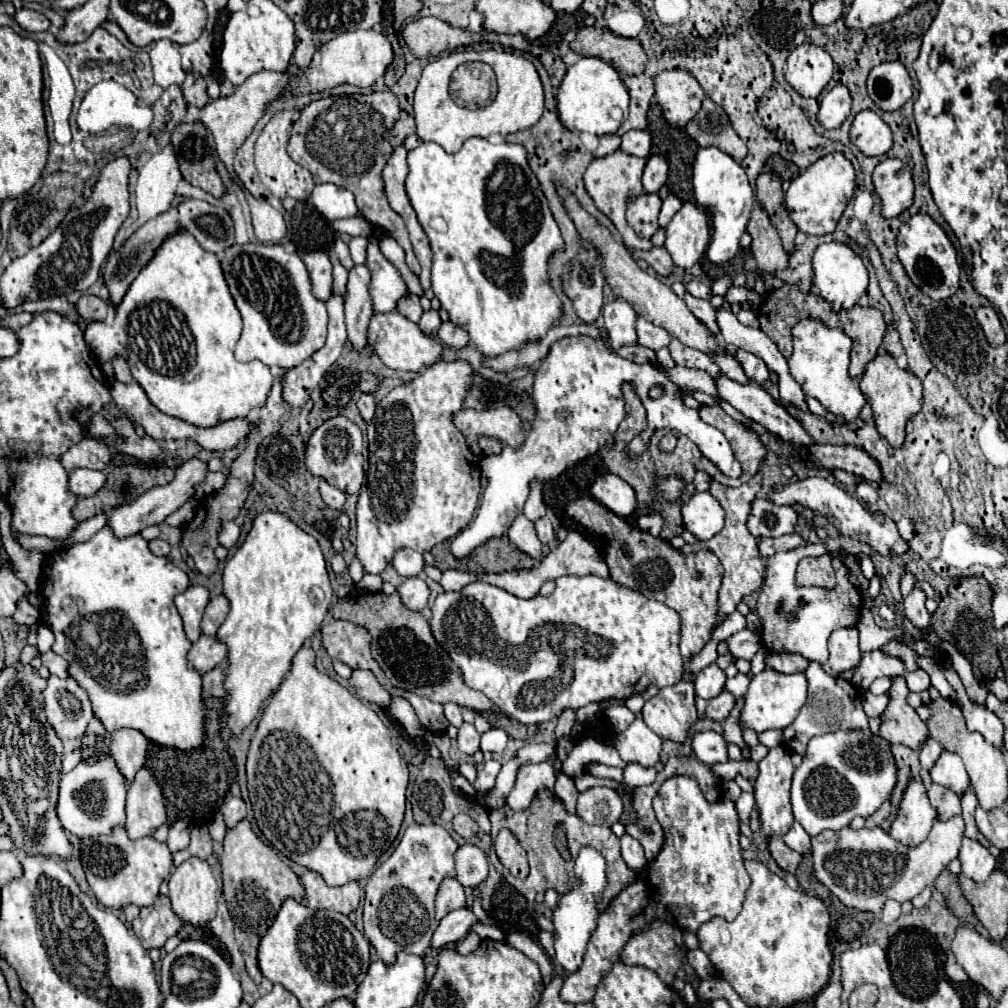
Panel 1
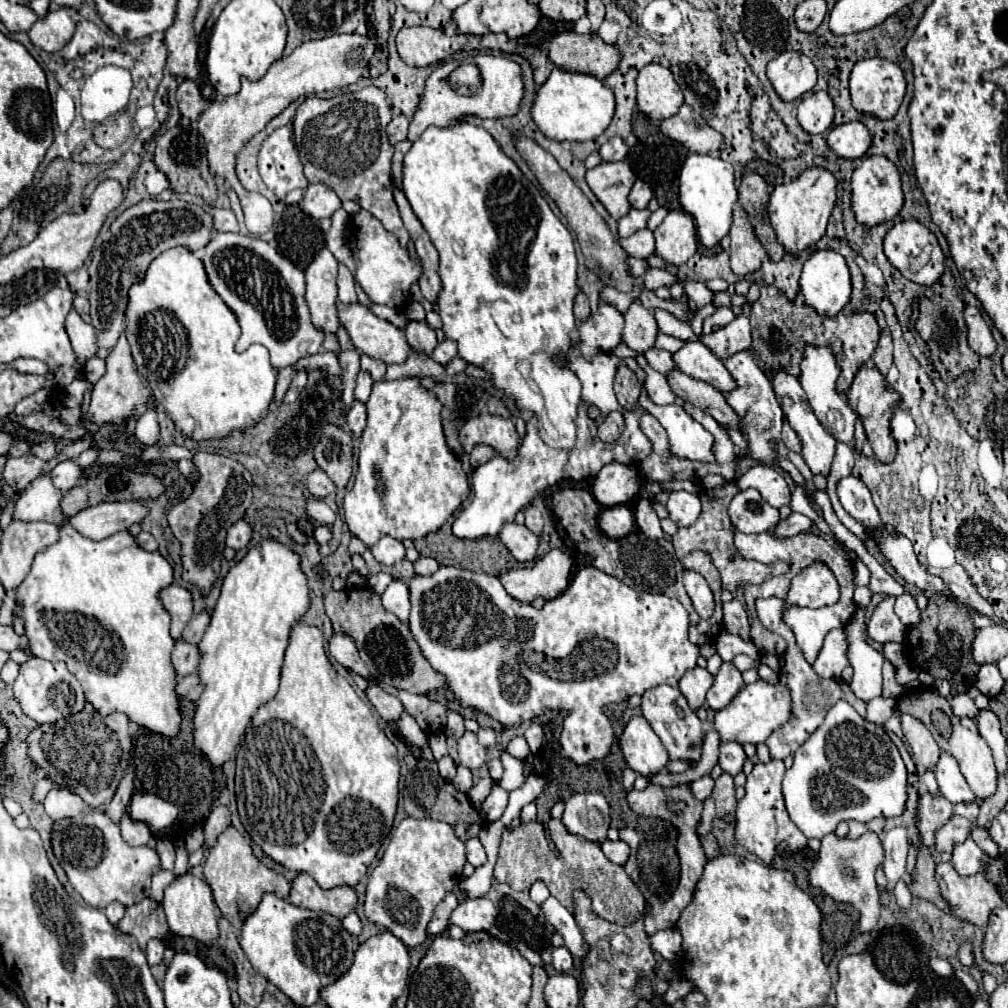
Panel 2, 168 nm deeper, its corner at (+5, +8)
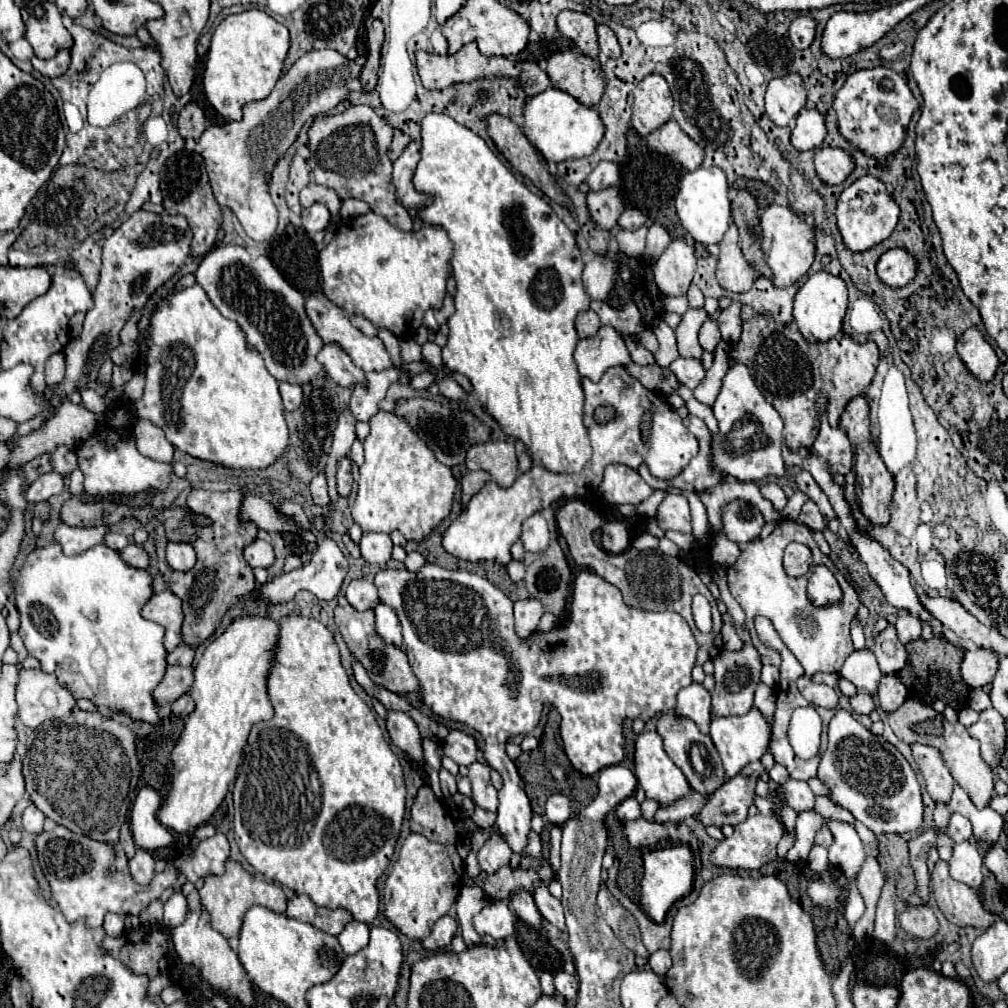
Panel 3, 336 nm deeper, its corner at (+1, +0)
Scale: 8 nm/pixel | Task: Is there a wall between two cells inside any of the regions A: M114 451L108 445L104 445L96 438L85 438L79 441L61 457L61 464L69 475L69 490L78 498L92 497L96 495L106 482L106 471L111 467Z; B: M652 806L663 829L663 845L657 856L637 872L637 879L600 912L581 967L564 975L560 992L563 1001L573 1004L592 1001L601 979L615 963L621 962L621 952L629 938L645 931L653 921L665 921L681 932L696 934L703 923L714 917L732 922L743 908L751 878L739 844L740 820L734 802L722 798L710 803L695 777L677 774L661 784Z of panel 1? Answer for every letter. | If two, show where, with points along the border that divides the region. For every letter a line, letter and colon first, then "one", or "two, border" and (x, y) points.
A: two, border (105, 471), (103, 469), (80, 467), (70, 473)
B: one

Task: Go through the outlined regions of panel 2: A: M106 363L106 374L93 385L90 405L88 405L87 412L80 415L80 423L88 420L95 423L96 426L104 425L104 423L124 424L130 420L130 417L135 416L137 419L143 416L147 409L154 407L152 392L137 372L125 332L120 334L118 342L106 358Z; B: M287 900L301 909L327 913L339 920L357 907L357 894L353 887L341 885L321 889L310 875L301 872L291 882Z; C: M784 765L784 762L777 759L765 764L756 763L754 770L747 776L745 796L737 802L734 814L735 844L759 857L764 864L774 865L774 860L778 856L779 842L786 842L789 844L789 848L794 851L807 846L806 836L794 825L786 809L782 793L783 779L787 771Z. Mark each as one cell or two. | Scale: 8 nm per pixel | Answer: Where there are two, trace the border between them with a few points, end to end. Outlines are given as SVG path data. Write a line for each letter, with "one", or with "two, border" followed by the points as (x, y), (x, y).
A: one
B: one
C: one

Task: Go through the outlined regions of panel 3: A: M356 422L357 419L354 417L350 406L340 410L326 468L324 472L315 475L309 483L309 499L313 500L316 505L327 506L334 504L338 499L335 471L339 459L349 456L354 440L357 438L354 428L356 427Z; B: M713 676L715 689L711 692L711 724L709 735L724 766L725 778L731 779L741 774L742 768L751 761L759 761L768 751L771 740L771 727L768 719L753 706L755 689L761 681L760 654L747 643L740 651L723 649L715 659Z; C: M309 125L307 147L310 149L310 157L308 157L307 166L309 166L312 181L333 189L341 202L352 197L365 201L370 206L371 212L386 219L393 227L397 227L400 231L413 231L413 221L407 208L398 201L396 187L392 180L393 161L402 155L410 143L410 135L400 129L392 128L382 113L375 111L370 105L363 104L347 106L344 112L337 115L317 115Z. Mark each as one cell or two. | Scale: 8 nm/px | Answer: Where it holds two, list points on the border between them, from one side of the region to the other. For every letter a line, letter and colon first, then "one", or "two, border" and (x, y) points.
A: two, border (323, 472), (327, 480), (330, 503)
B: two, border (752, 705), (743, 714), (714, 716)
C: two, border (393, 128), (387, 150), (387, 155), (392, 162)

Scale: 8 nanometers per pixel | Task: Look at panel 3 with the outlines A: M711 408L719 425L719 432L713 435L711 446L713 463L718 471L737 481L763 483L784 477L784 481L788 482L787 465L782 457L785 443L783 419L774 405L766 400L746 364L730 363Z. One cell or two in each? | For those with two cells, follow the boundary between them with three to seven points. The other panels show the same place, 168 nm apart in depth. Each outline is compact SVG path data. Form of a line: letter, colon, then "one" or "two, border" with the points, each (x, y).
A: one

